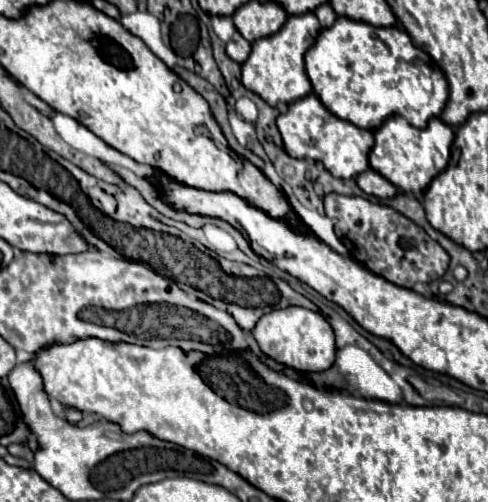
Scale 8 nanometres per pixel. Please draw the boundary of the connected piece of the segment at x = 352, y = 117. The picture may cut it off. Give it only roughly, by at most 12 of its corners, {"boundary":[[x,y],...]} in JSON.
{"boundary":[[339,16],[305,54],[325,108],[425,128],[445,74],[397,26]]}

